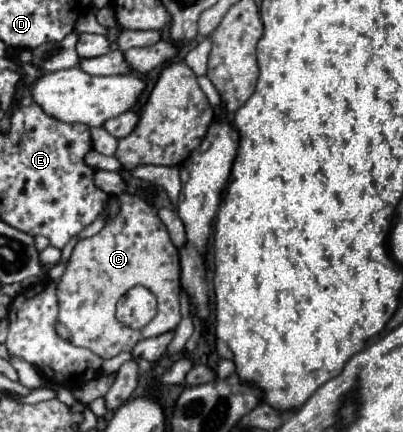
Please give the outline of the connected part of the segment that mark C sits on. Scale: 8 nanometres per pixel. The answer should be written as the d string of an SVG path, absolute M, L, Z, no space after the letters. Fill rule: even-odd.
M119 193L117 201L119 213L97 235L77 241L65 265L65 273L57 281L57 333L77 347L91 349L101 359L111 359L123 351L131 351L141 339L175 331L181 321L179 249L171 243L169 233L151 203L129 193ZM135 285L151 289L159 301L155 319L141 329L125 327L115 319L115 305L119 297Z

